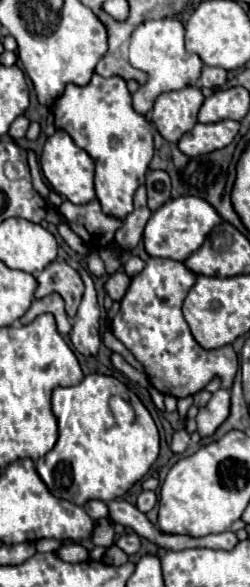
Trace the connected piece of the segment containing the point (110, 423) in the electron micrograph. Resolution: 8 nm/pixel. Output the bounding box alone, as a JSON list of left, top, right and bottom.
[36,373,158,505]

